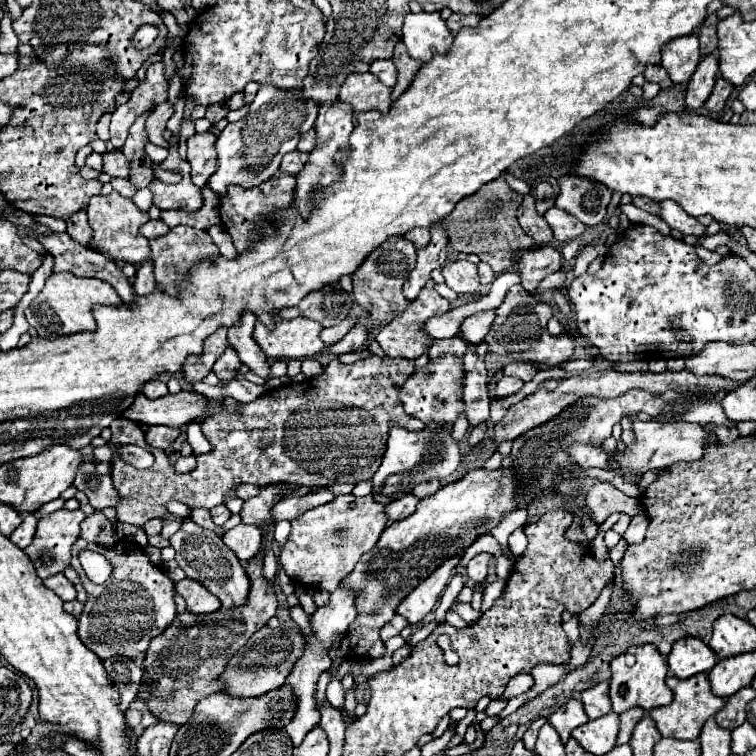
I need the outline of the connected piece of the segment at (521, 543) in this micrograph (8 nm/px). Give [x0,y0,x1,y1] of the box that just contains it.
[508,529,526,555]

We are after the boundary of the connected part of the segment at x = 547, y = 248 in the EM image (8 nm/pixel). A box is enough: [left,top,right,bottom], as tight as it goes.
[516,245,562,295]

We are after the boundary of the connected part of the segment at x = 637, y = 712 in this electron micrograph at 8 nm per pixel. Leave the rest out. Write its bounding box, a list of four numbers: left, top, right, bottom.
[616,707,644,745]

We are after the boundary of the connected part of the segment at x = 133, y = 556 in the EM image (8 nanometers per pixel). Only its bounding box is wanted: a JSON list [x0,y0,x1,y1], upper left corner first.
[70,539,176,667]

